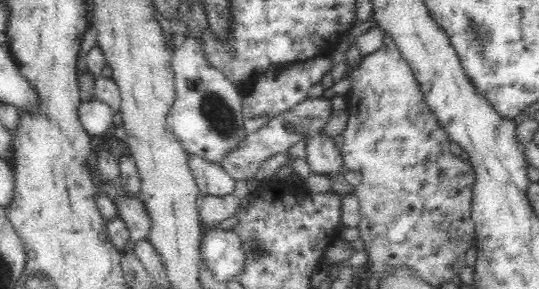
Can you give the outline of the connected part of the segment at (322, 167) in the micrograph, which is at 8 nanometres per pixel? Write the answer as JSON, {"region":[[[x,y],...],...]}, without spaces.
{"region":[[[322,130],[309,134],[306,138],[305,159],[315,174],[327,175],[331,172],[339,172],[345,167],[340,149]]]}

